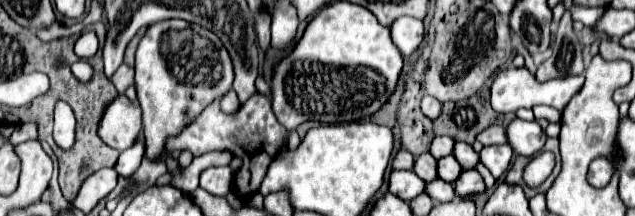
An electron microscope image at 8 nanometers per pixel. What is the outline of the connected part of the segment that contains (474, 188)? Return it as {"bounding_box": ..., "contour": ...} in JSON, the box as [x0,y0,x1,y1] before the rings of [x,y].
{"bounding_box":[456,169,486,197],"contour":[[[468,169],[468,171],[460,173],[460,177],[456,181],[456,193],[460,197],[478,195],[478,193],[484,193],[484,191],[486,191],[484,179],[482,179],[482,175],[476,169]]]}

